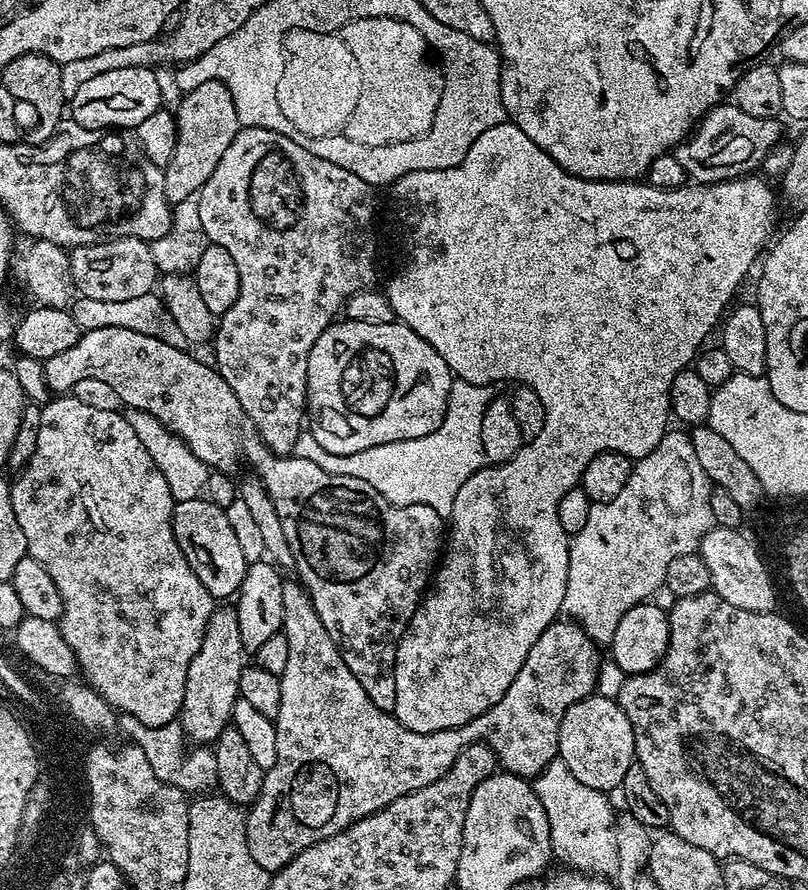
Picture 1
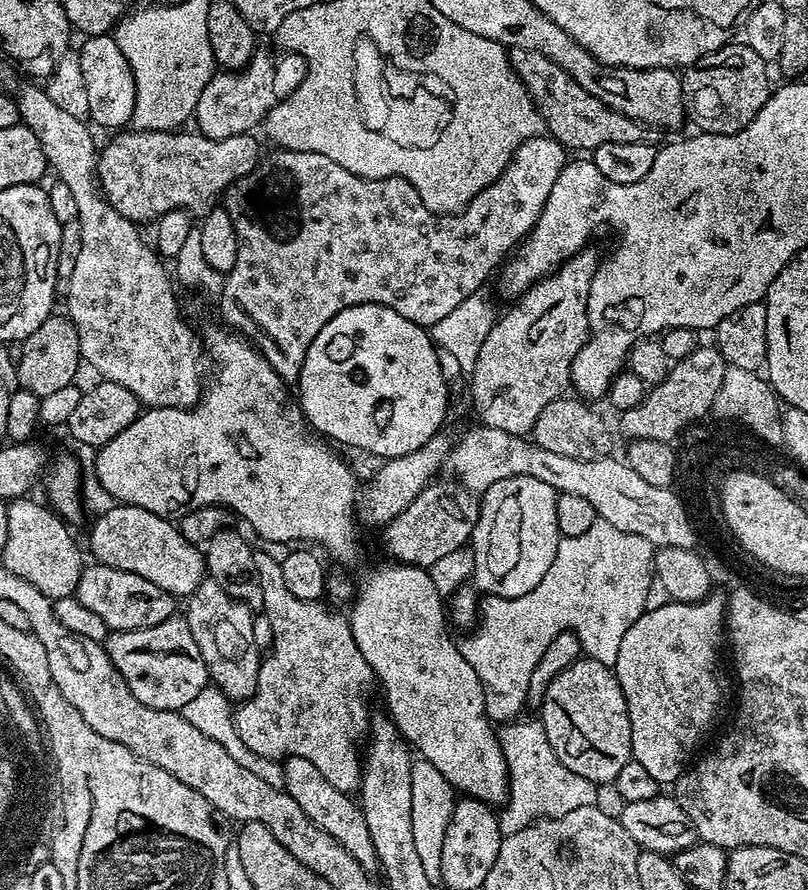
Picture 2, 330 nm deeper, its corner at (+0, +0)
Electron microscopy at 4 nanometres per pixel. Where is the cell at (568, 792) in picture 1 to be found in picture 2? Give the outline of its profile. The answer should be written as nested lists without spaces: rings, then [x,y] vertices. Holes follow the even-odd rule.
[[[538,718],[524,719],[505,723],[498,732],[508,767],[508,798],[498,812],[501,837],[518,834],[518,830],[535,820],[562,818],[570,810],[582,810],[582,806],[593,806],[596,802],[597,785],[558,762],[558,754],[554,754],[554,746],[546,738],[544,723]]]

